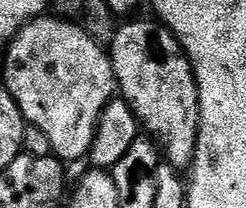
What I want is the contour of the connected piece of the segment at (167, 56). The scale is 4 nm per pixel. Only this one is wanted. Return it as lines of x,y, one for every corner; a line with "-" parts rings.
129,20
126,26
118,25
111,39
111,57
113,59
113,77
116,85
119,87
120,97
125,99
125,103
133,109
133,115
136,116
138,123
143,127
144,133
148,135
152,141
156,142
160,153
163,155
164,161
172,166
178,172
185,172
192,167
193,157
195,156
195,148
197,147
197,129
199,128
199,120
201,119
201,109
199,108
199,96
197,95
197,81
193,75
193,69
189,63
189,57
185,55
181,45
177,43
177,37
166,28
160,21
153,22
133,22
137,20

